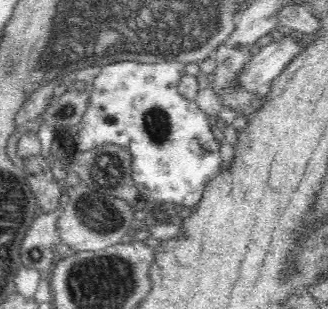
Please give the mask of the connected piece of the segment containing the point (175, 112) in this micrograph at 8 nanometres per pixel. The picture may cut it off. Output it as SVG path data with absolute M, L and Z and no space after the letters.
M123 60L101 67L99 75L93 80L94 89L90 92L81 121L65 128L57 136L66 154L73 156L77 152L95 150L103 145L126 148L132 157L133 181L138 192L156 202L196 206L202 198L206 183L218 174L222 156L220 144L210 129L208 115L196 105L195 100L188 100L178 90L185 66L181 60L156 64Z

